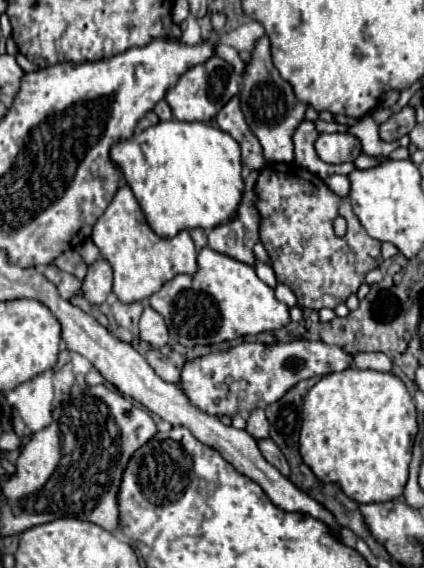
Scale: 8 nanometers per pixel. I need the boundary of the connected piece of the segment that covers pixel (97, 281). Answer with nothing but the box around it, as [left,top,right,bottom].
[81,259,113,305]

